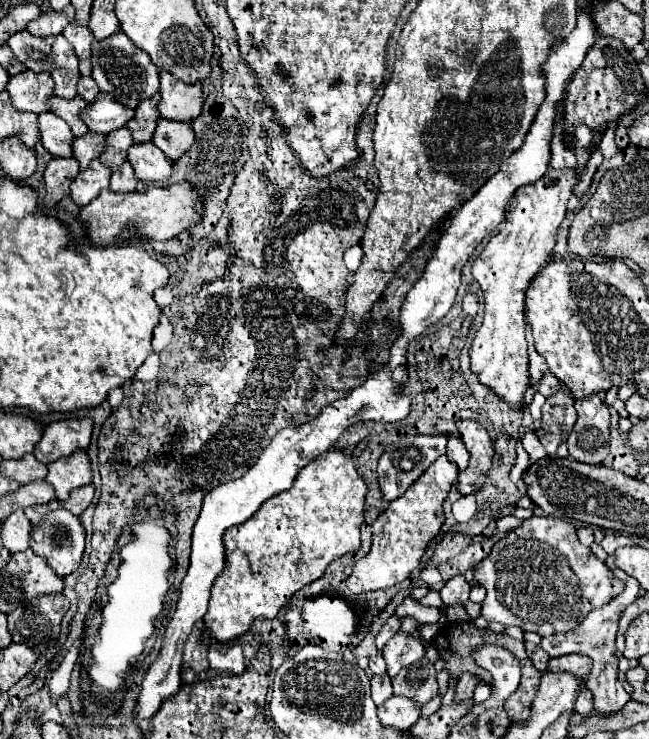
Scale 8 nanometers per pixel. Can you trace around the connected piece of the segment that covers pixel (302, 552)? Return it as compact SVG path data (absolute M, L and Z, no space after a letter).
M340 450L326 452L322 458L318 458L318 462L306 466L298 474L290 490L270 498L270 502L266 502L266 506L262 506L262 510L258 510L258 514L248 518L244 524L226 530L223 536L225 566L222 576L214 582L212 588L210 608L204 616L202 638L228 642L236 636L242 636L256 618L274 618L280 608L288 604L292 594L302 586L318 580L332 560L348 552L356 552L360 548L360 526L364 522L366 492L368 488L362 476L356 472L352 458L344 456Z

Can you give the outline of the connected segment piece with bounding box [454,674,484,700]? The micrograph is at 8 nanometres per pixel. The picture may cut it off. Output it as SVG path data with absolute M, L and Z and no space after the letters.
M464 674L460 680L458 680L458 686L456 686L456 694L454 694L454 700L466 700L466 698L472 698L472 692L478 684L484 684L480 678L472 676L472 674Z

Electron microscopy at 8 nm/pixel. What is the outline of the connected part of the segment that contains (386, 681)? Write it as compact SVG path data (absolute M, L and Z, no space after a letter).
M382 674L382 676L374 676L372 678L372 698L374 698L374 704L380 706L384 700L388 700L392 696L392 682L390 682L390 676L388 674Z

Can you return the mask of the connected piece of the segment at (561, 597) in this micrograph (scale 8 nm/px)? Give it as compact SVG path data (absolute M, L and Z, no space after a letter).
M532 516L524 520L520 528L498 540L492 552L478 564L474 578L488 592L482 602L484 620L500 622L504 626L520 626L524 632L536 632L540 636L574 630L574 626L578 626L578 622L582 622L590 610L608 604L624 590L624 582L618 580L614 572L602 560L598 560L588 546L580 544L576 528L570 522L546 516Z

